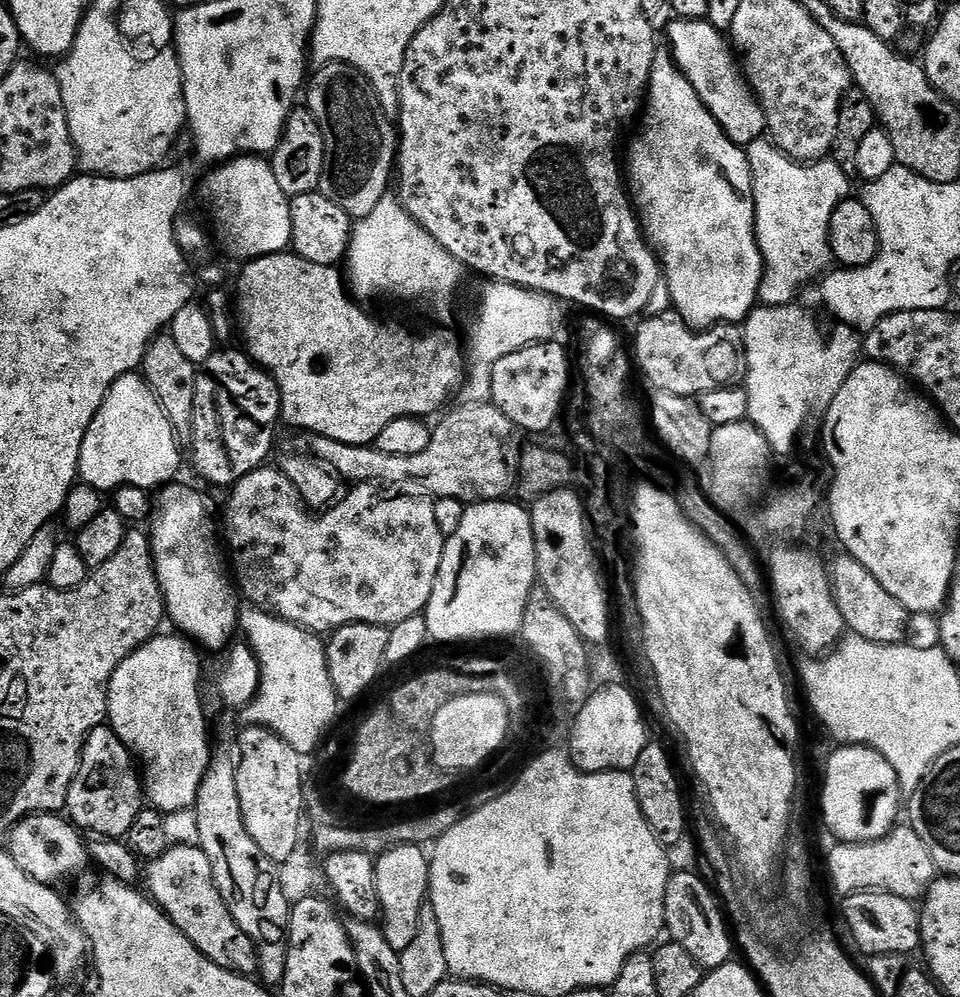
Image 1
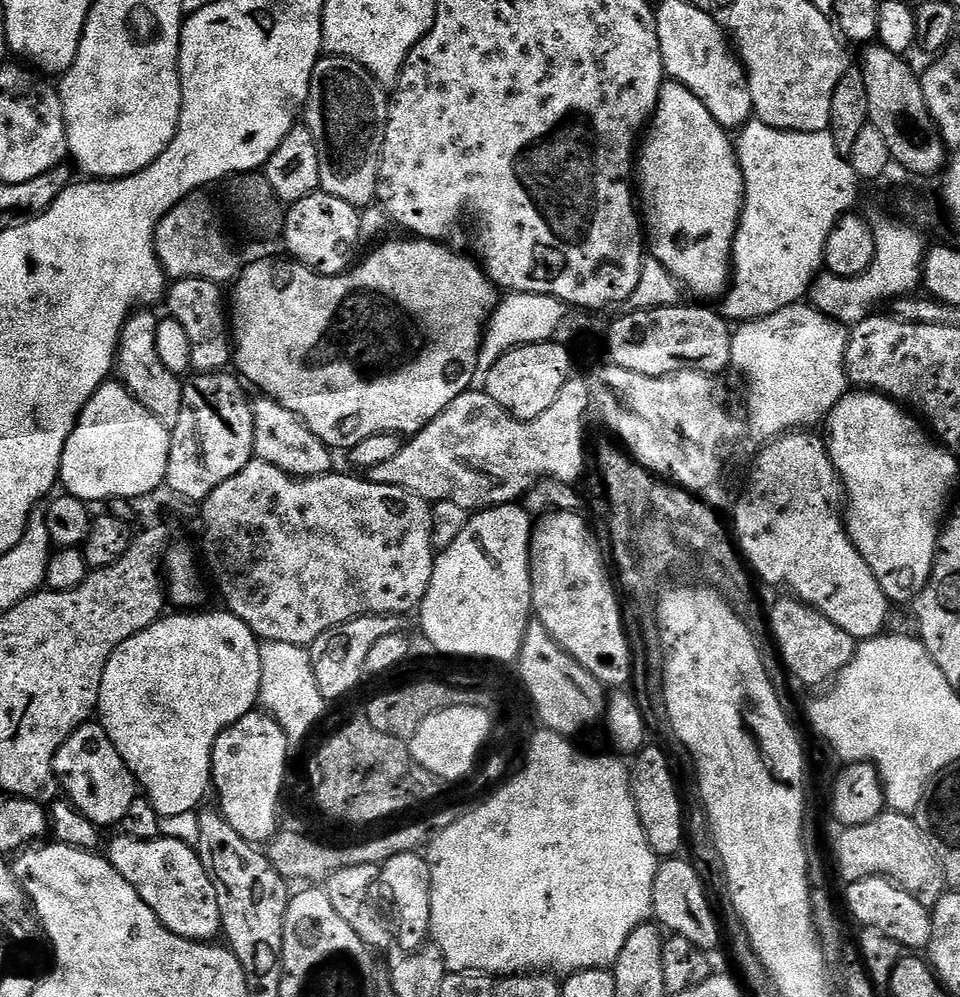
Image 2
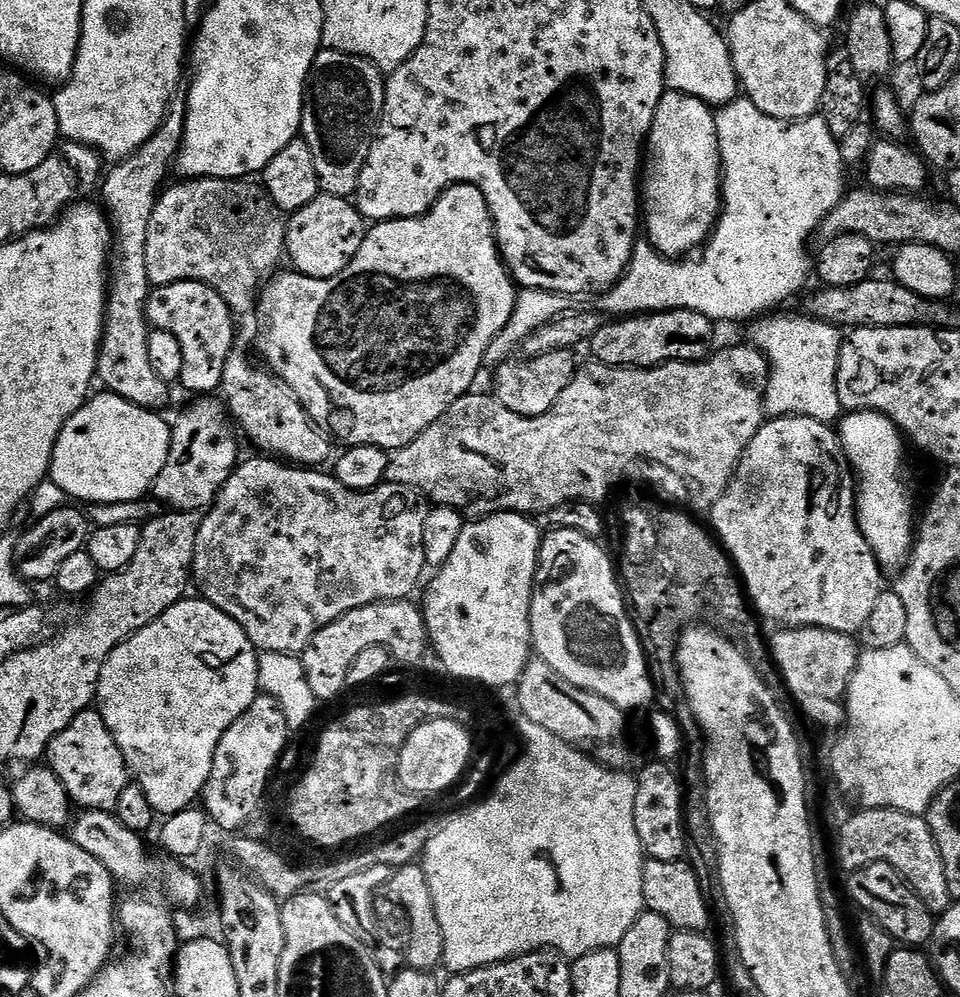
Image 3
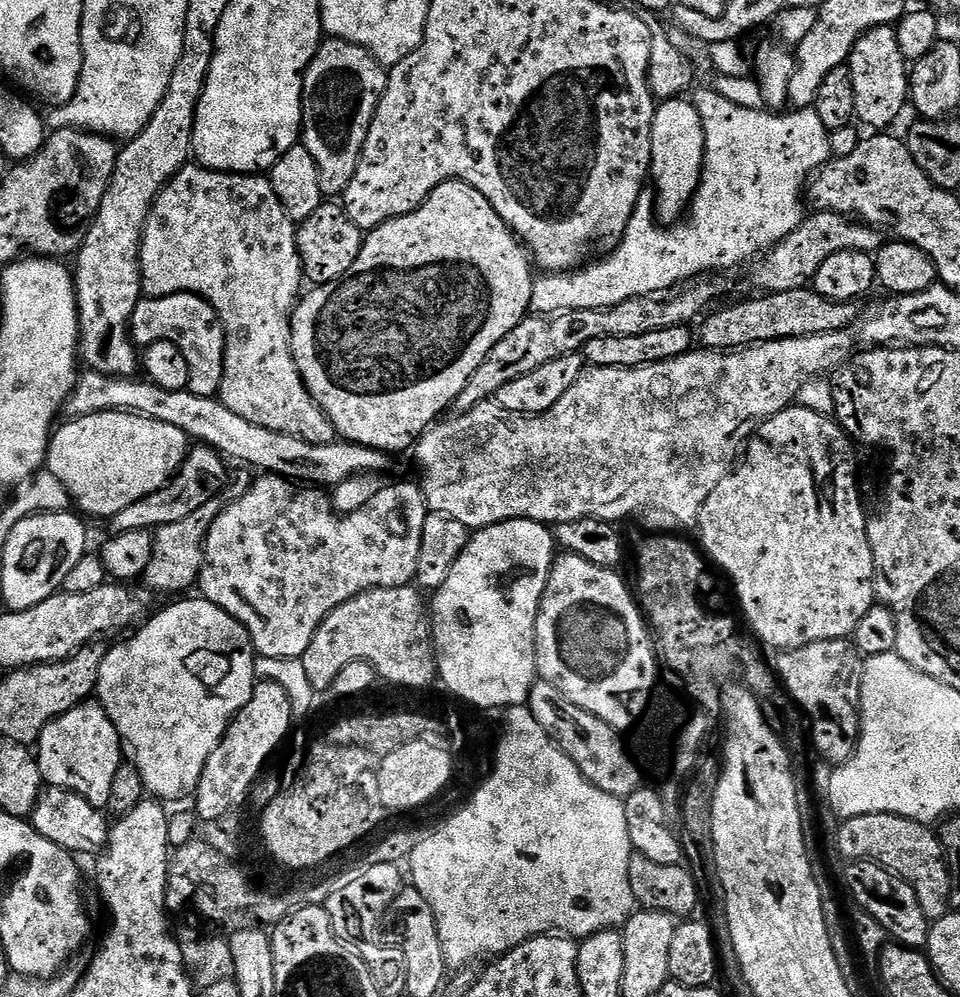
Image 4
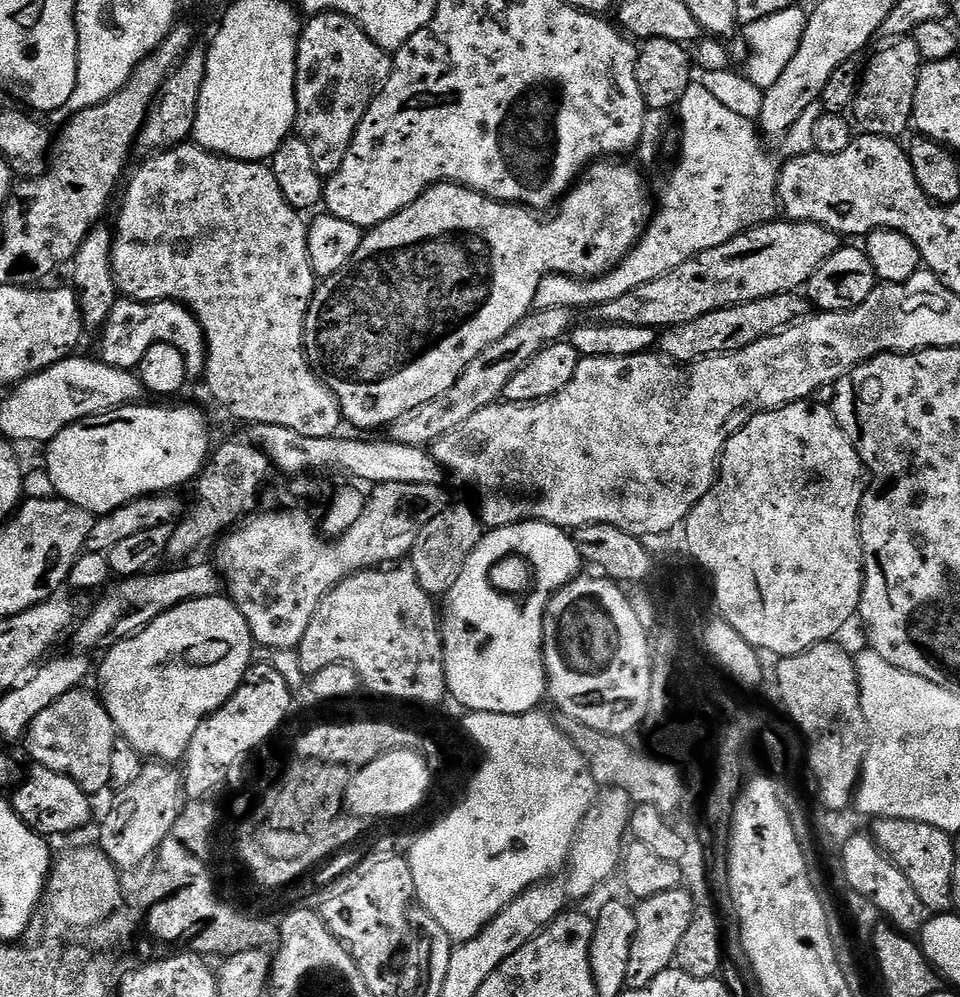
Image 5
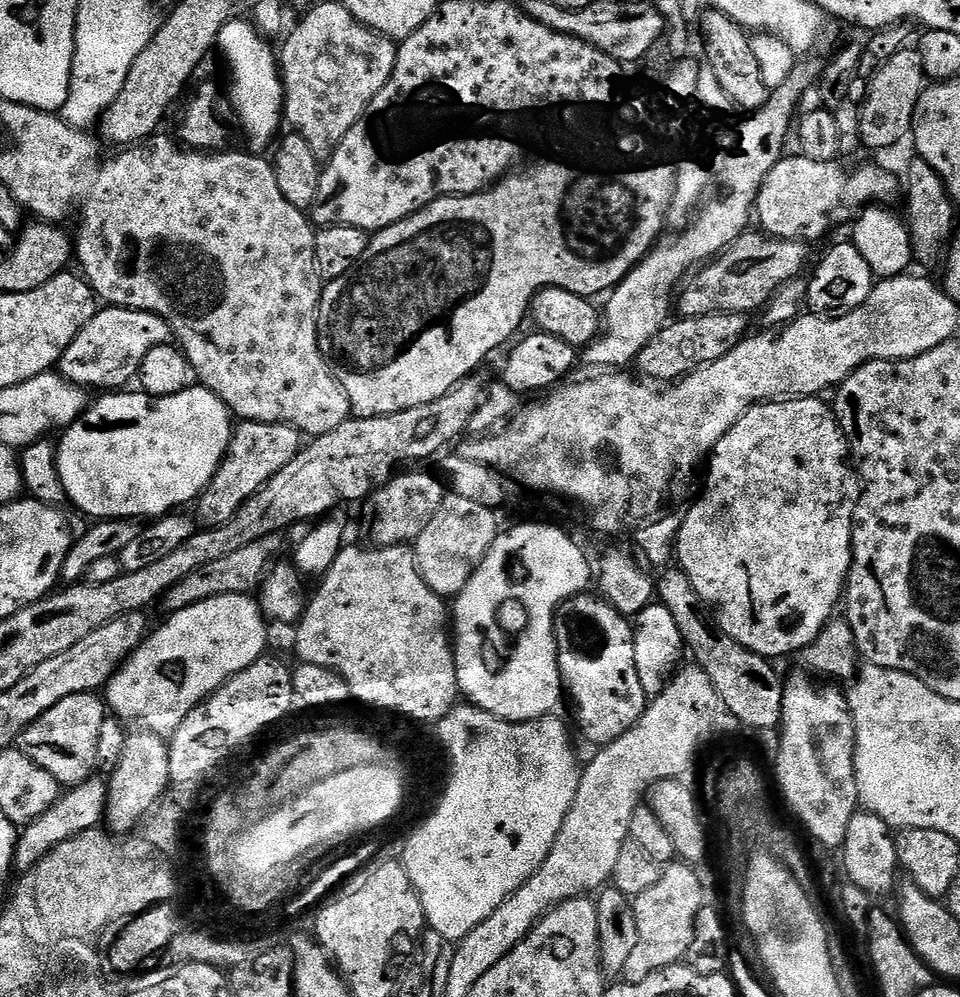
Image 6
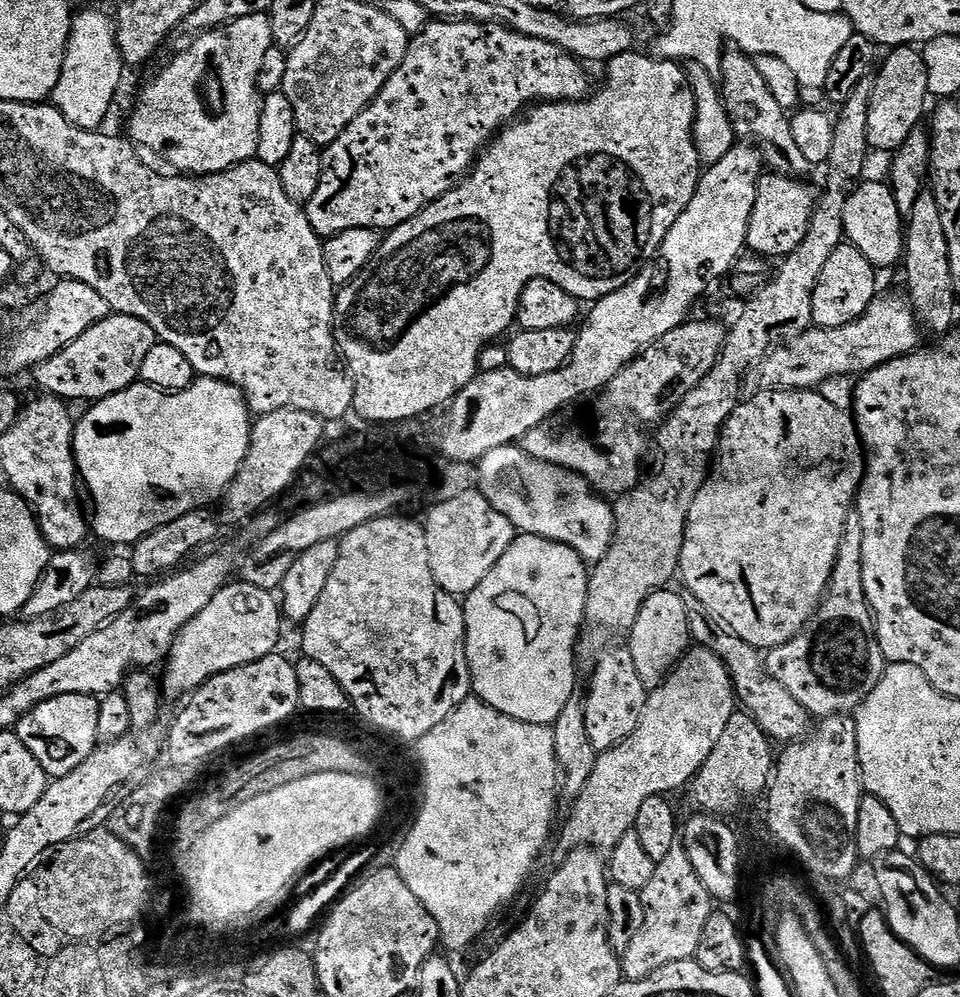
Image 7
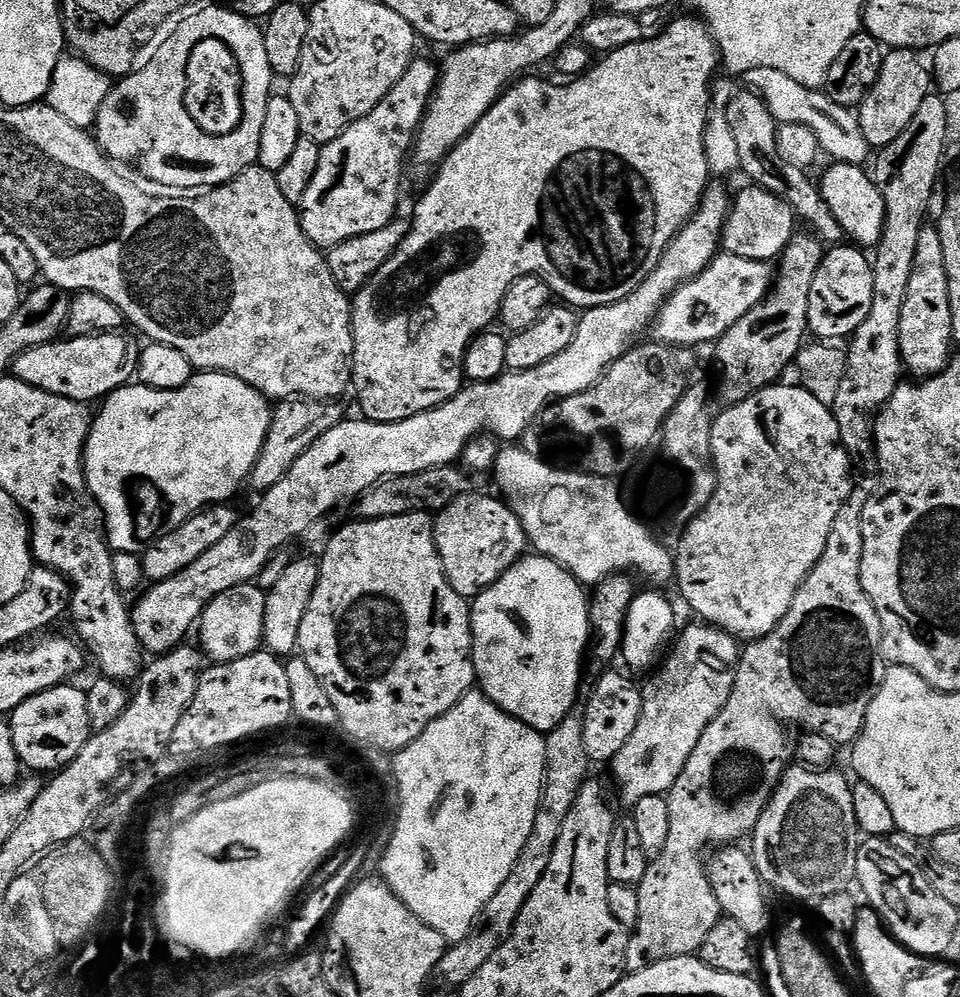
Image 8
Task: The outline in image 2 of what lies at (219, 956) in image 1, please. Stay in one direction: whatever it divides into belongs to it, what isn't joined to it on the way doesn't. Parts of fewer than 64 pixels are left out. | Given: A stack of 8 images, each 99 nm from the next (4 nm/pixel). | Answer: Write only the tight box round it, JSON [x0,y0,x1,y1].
[106,834,221,942]

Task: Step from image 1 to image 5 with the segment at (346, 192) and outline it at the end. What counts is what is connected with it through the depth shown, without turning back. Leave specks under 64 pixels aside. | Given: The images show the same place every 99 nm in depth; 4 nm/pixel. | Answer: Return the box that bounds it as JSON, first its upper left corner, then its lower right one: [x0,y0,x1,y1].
[295,12,393,178]

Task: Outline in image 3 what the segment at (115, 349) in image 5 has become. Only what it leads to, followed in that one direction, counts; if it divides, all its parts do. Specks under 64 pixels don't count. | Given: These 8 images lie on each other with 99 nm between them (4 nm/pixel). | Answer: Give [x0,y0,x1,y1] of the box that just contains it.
[148,280,238,394]

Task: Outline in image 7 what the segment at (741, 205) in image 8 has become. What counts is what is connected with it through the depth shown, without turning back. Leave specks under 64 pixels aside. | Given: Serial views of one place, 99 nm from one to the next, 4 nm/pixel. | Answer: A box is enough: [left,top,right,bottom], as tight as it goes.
[746,175,814,258]

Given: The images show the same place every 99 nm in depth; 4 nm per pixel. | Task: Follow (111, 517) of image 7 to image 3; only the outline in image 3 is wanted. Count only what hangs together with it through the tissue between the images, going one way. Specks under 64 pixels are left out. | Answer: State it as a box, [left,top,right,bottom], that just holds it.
[50,390,172,504]

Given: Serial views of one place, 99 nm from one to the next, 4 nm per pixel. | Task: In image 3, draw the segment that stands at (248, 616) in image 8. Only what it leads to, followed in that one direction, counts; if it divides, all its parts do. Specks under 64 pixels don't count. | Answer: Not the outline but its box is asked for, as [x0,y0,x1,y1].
[95,598,260,818]

